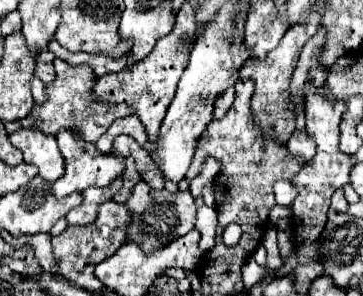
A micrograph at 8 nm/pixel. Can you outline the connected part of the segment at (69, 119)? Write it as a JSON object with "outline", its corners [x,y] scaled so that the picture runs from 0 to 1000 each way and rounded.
{"outline":[[[152,199],[152,274],[124,287],[124,321],[129,341],[118,355],[91,355],[85,382],[63,402],[52,402],[63,436],[102,436],[118,443],[124,456],[157,456],[163,443],[207,443],[223,449],[223,463],[240,483],[267,483],[267,470],[300,436],[300,422],[322,395],[350,395],[366,389],[355,361],[328,361],[328,355],[289,355],[289,348],[262,348],[251,334],[251,294],[262,280],[262,253],[245,220],[223,226],[196,226],[190,213]]]}

